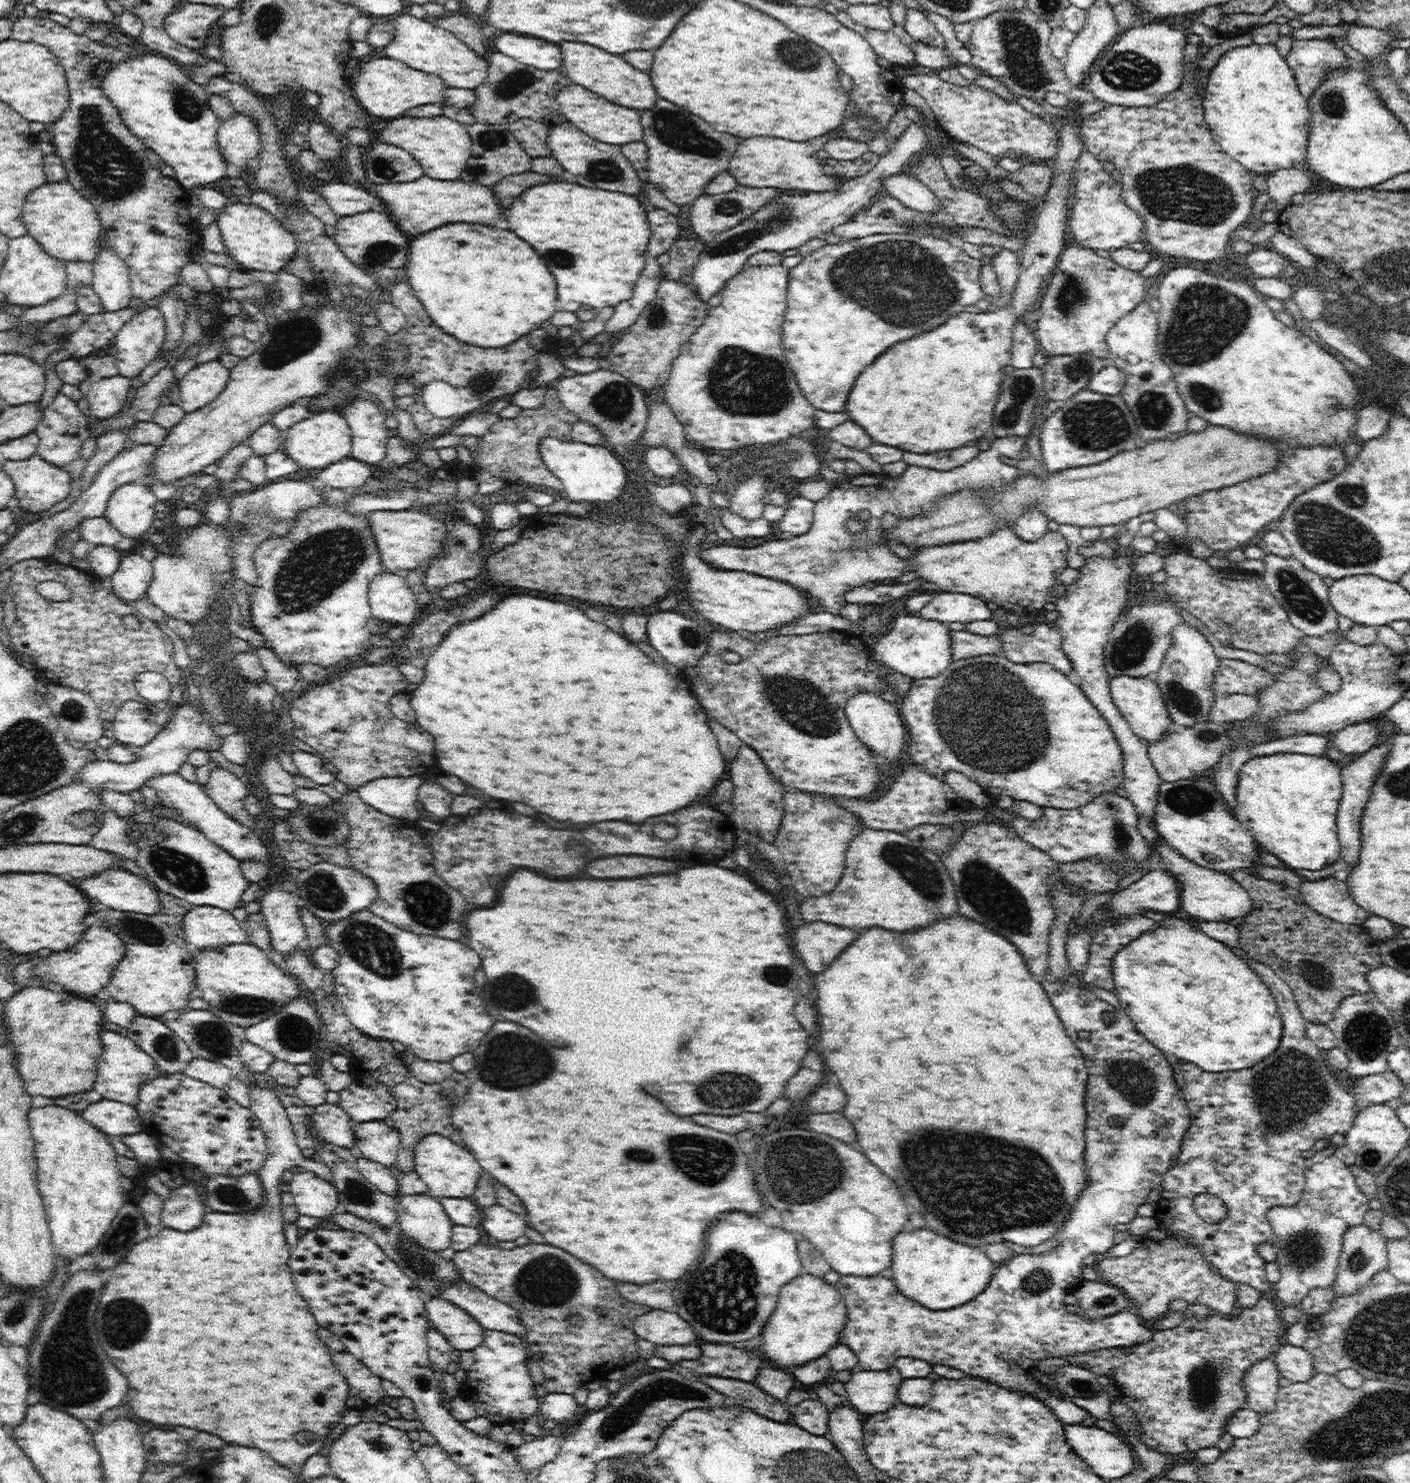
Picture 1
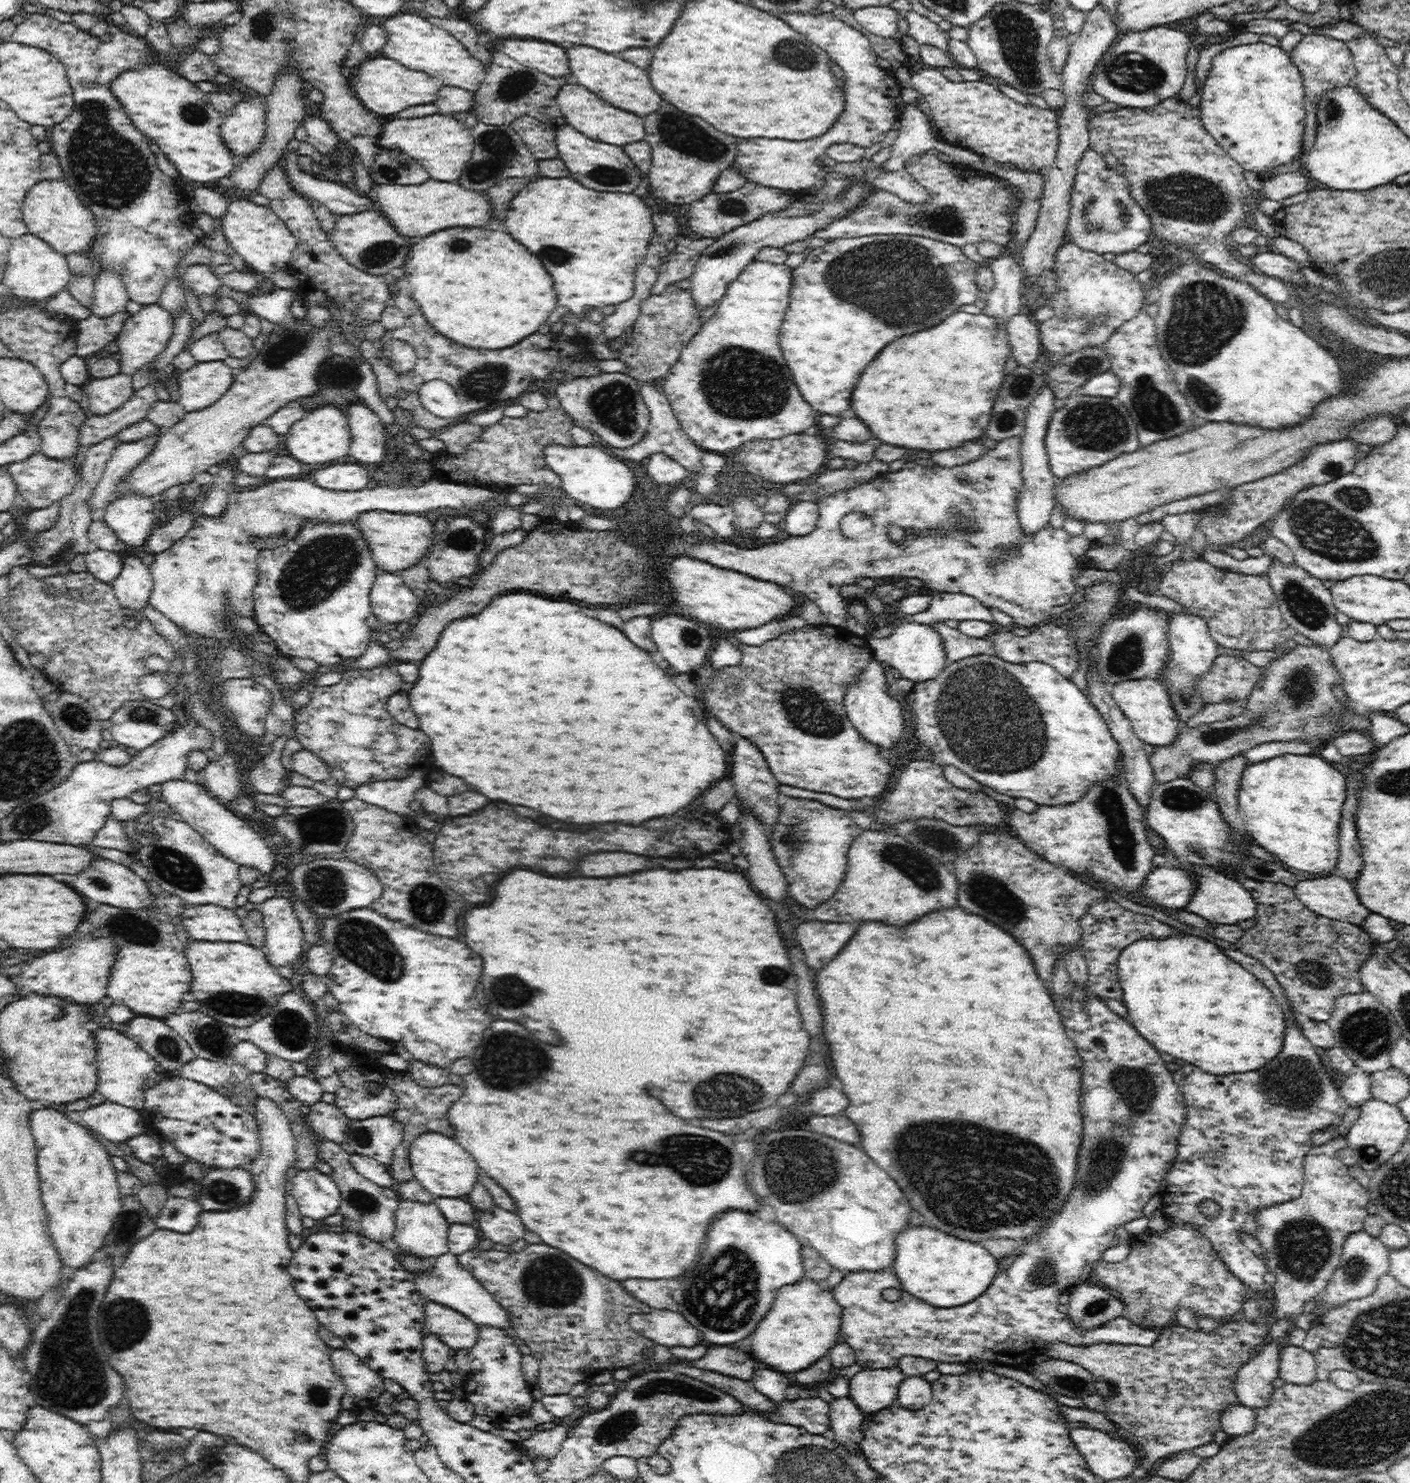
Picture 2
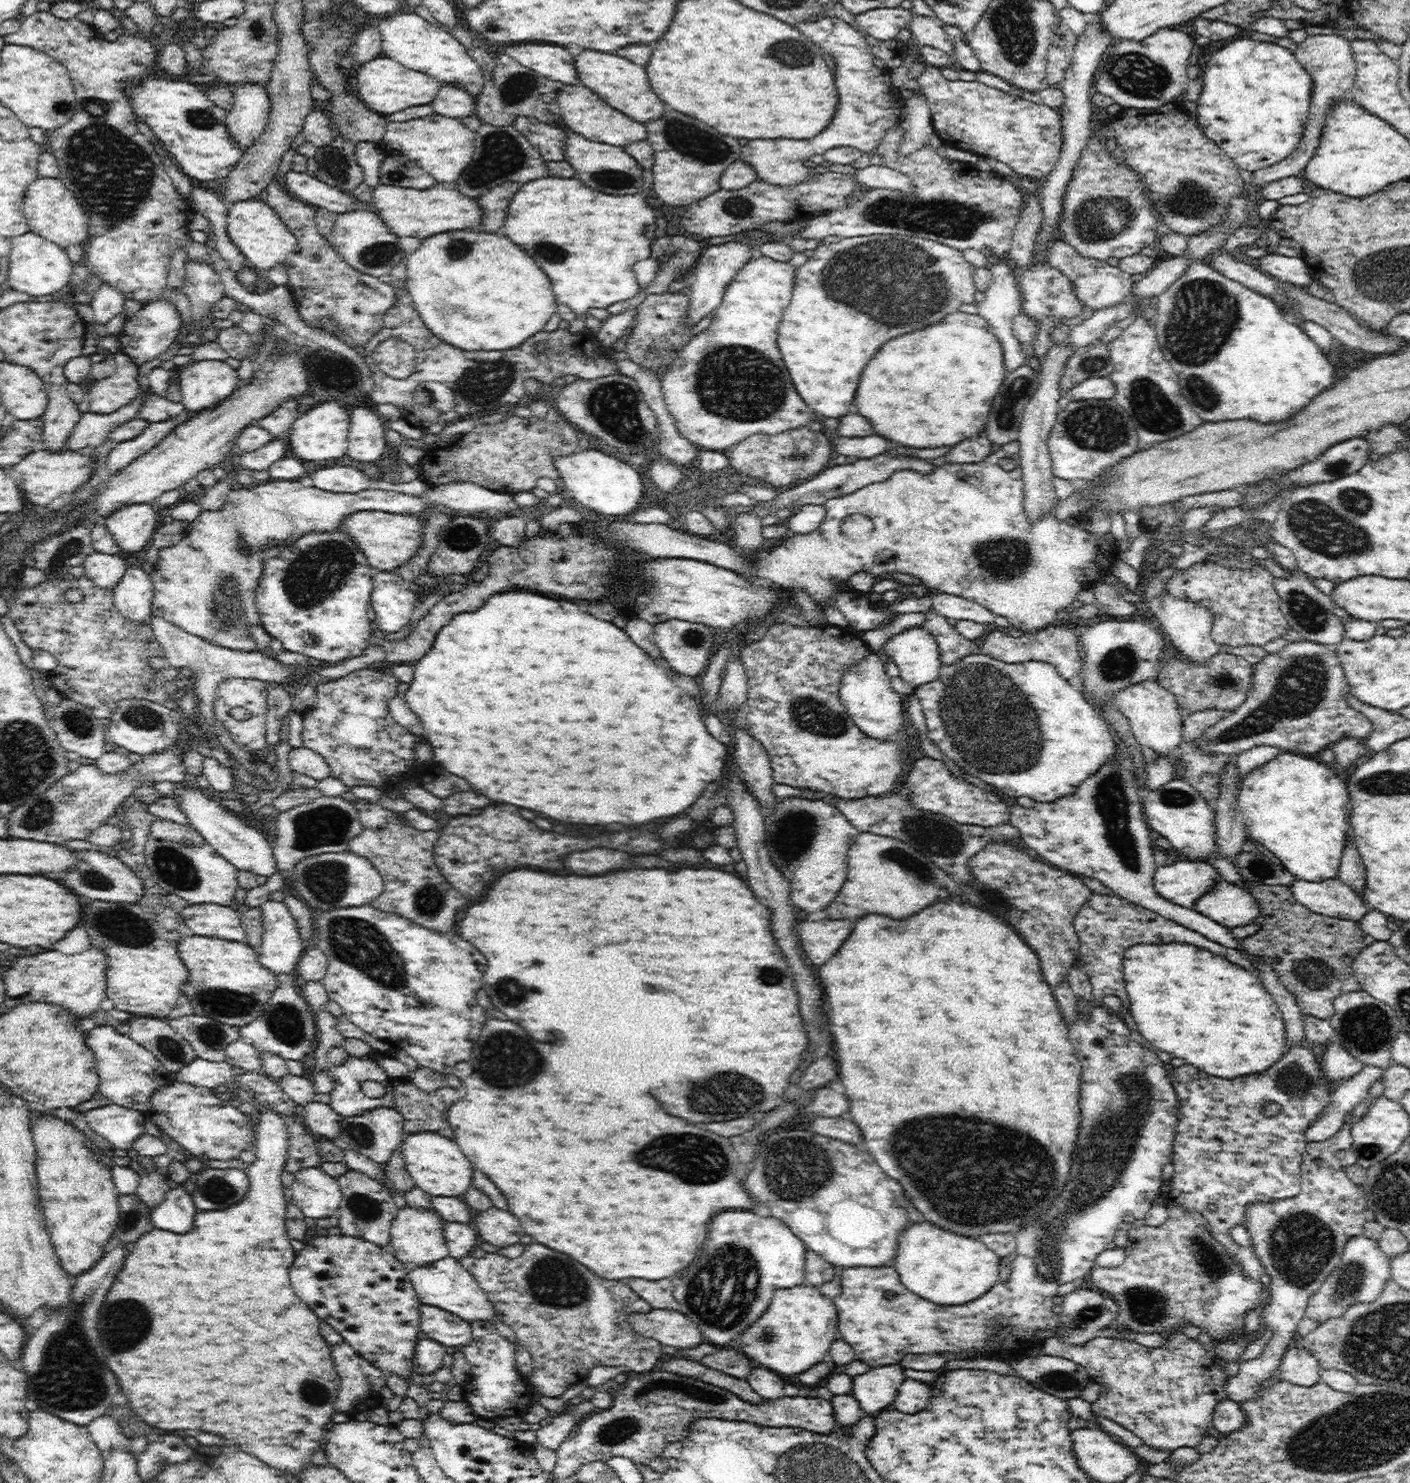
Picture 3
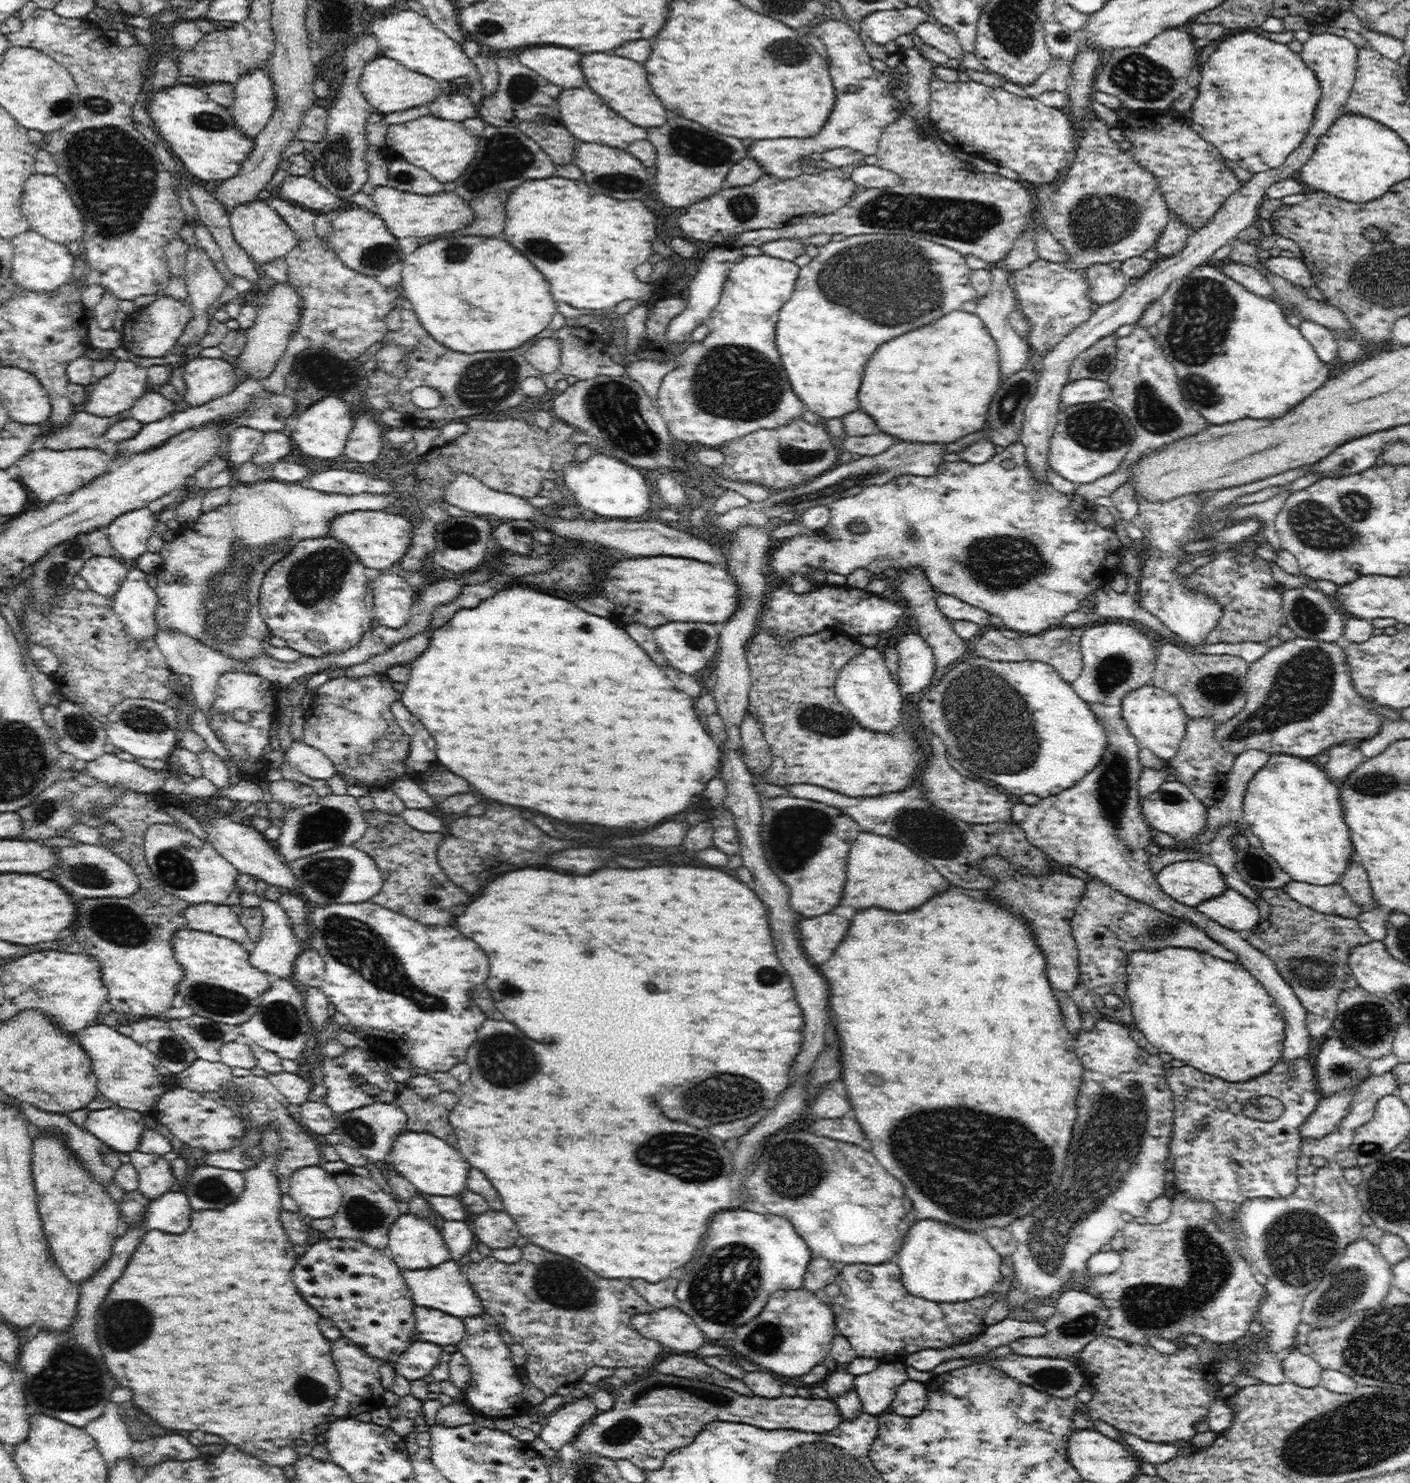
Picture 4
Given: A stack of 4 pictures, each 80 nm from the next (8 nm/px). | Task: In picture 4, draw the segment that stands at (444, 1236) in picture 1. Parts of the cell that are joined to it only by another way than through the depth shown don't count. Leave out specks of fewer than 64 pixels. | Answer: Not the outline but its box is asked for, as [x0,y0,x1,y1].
[388,1214,451,1270]

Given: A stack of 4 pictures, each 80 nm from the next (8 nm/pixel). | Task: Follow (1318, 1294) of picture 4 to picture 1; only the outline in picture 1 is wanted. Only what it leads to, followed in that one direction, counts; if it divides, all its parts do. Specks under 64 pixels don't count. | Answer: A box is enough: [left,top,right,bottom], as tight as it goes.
[1332,1224,1389,1296]

